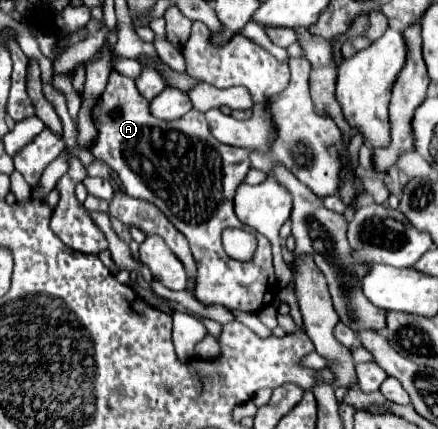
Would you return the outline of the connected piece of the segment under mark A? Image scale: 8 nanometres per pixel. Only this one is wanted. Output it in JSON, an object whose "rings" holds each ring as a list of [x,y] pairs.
{"rings":[[[118,72],[110,74],[100,98],[96,128],[98,136],[90,152],[120,176],[128,196],[156,204],[186,236],[198,268],[196,300],[202,304],[220,304],[228,310],[258,312],[276,298],[278,282],[272,268],[270,242],[262,234],[256,234],[258,248],[246,262],[230,258],[220,242],[224,228],[246,230],[234,216],[232,198],[250,170],[250,148],[218,142],[210,134],[204,114],[198,110],[190,110],[174,122],[156,120],[150,112],[150,102],[138,92],[136,84]]]}

